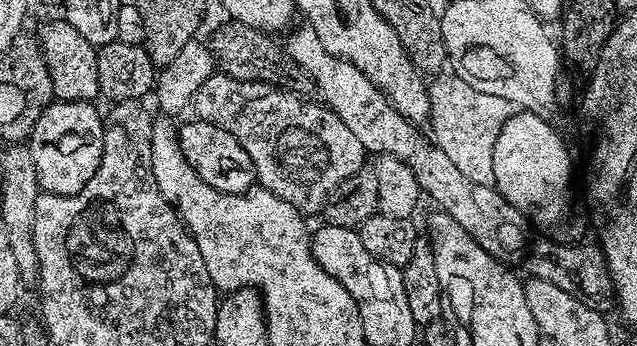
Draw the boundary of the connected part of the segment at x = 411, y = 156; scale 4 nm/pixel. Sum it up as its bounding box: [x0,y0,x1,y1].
[284,25,615,313]

